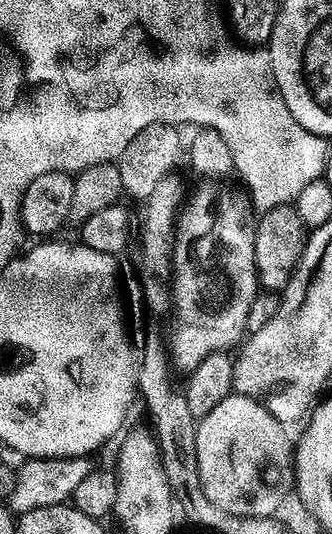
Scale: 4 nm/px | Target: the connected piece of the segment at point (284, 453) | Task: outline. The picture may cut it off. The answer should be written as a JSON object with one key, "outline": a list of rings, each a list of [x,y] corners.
{"outline":[[[234,393],[217,404],[196,426],[198,475],[206,498],[230,515],[272,517],[294,485],[294,449],[286,425],[276,420],[258,399]]]}

